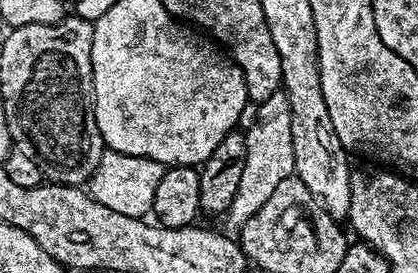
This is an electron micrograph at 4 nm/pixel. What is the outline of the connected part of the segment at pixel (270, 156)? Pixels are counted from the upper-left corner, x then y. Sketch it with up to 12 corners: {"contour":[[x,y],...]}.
{"contour":[[260,101],[245,132],[234,226],[294,175],[289,103]]}

